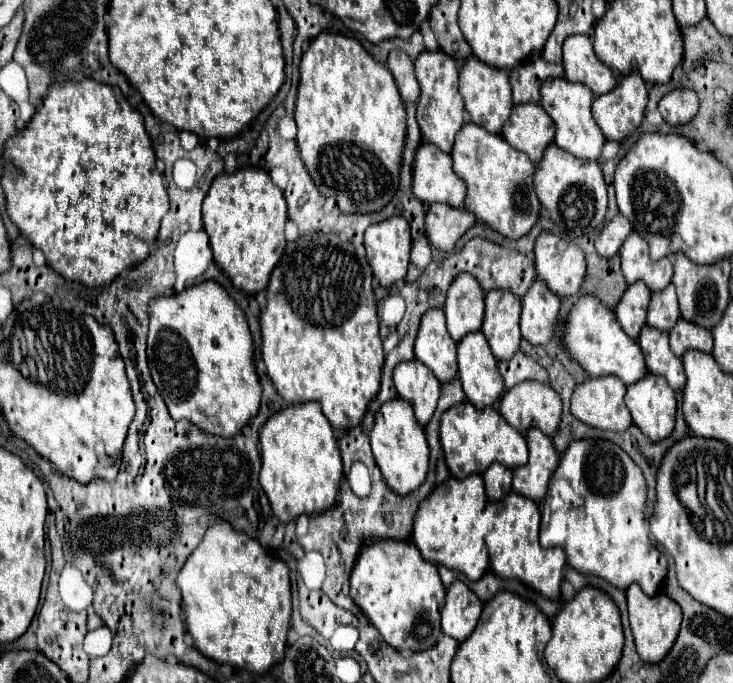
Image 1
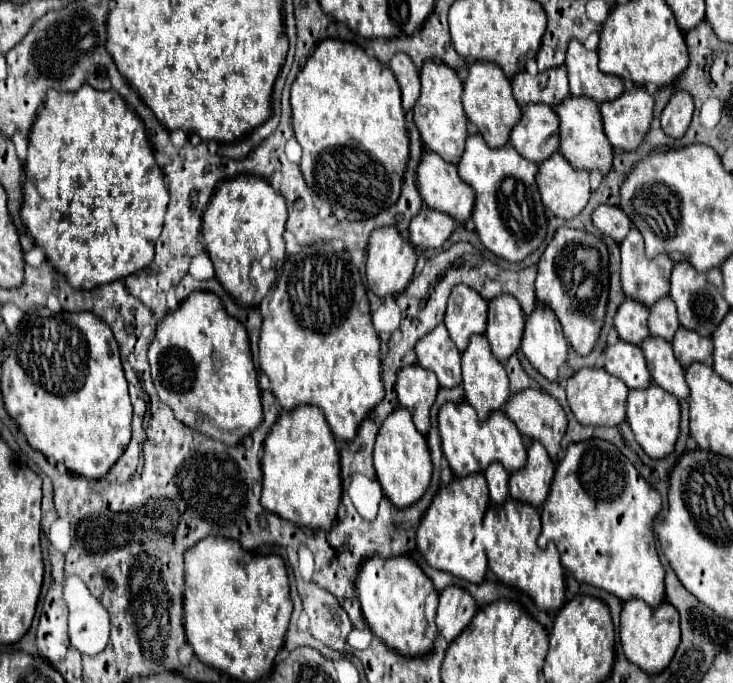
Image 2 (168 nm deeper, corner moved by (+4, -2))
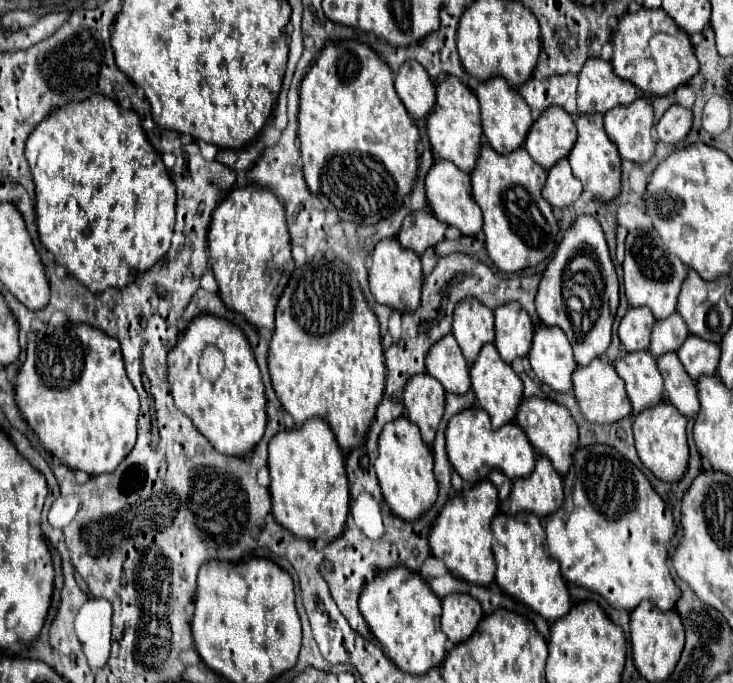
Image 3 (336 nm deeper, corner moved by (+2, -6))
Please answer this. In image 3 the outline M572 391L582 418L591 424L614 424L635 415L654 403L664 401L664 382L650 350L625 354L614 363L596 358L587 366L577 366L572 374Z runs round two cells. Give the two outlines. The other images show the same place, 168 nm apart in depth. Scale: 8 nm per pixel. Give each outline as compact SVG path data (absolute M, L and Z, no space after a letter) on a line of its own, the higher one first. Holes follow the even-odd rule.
M650 350L627 353L614 362L614 367L625 383L632 415L664 401L664 382Z
M596 358L587 366L577 366L572 374L572 391L576 399L582 418L591 424L614 424L632 415L631 401L629 401L626 386L615 371L614 363L603 358Z

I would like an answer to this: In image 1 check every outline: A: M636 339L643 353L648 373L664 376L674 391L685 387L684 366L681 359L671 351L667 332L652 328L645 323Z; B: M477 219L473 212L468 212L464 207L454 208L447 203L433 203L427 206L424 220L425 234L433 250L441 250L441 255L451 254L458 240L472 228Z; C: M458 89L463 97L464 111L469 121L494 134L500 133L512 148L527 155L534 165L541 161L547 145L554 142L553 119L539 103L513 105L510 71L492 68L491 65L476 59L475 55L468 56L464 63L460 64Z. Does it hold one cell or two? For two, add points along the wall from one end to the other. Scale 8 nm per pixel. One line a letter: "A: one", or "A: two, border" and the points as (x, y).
A: one
B: one
C: two, border (514, 105), (508, 118), (502, 124), (500, 132)

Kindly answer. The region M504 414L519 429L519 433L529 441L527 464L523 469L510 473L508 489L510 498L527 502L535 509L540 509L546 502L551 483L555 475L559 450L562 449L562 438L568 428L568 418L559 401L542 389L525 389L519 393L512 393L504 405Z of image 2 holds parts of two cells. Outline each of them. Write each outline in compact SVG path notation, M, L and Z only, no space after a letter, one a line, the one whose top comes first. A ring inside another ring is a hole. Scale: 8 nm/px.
M525 389L519 393L512 393L507 403L504 405L504 414L519 429L519 433L524 436L525 440L538 440L543 444L549 457L554 462L558 462L559 450L562 449L562 438L568 428L568 418L559 404L559 401L542 389Z
M538 440L529 441L527 464L510 473L508 489L510 498L527 502L540 509L546 502L555 475L556 462Z

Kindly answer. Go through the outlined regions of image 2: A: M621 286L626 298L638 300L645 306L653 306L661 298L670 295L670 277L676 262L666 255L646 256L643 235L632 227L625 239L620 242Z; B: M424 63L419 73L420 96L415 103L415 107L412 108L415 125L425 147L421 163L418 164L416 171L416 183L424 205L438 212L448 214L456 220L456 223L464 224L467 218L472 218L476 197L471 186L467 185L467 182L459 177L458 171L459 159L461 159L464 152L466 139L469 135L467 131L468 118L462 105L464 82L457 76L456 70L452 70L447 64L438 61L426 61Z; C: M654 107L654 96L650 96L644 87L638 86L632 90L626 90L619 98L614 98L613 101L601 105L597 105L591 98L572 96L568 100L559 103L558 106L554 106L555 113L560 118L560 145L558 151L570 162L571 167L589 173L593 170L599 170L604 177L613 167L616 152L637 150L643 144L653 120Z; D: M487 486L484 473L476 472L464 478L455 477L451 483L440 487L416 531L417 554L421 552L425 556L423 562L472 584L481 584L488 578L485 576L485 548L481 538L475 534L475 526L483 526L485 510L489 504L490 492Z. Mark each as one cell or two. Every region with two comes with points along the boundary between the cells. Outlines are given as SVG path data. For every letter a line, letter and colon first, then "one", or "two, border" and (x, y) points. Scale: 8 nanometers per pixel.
A: one
B: two, border (425, 149), (431, 149), (448, 161), (457, 164)
C: two, border (600, 105), (599, 113), (604, 134), (615, 152)
D: one

